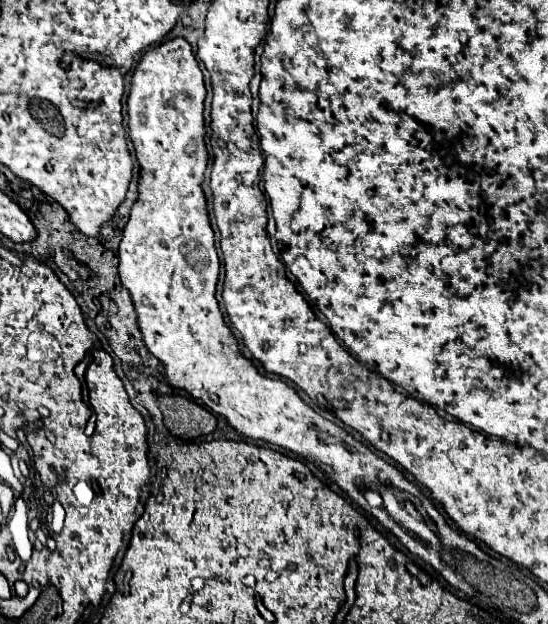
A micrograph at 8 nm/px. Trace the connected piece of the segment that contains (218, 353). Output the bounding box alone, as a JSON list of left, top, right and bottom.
[119,38,479,570]

